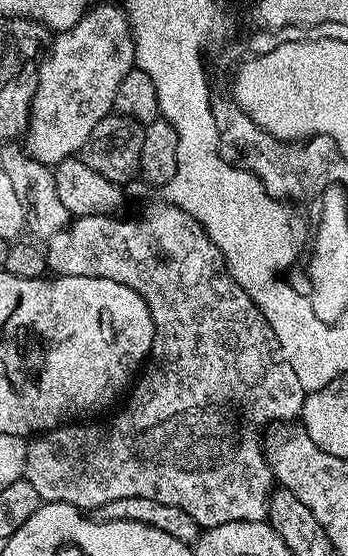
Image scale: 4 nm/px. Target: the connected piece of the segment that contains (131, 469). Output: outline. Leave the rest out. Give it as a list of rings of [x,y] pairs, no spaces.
[[[160,205],[151,207],[142,218],[119,218],[120,216],[112,214],[74,217],[71,224],[52,235],[48,239],[49,246],[44,247],[45,265],[54,275],[110,278],[119,284],[127,284],[127,288],[139,292],[139,296],[143,296],[151,312],[153,349],[149,351],[143,373],[132,387],[133,395],[131,395],[132,390],[128,395],[129,403],[110,422],[101,422],[98,426],[66,424],[36,435],[26,445],[24,481],[29,482],[31,488],[35,488],[35,492],[39,492],[42,502],[71,504],[82,512],[96,511],[98,506],[111,504],[111,500],[123,500],[127,496],[143,496],[146,500],[159,500],[159,504],[171,504],[175,508],[183,508],[183,512],[187,512],[187,516],[191,516],[191,520],[195,520],[201,528],[232,522],[263,522],[268,519],[269,496],[275,489],[275,479],[265,459],[263,431],[278,420],[300,419],[307,392],[303,384],[299,384],[299,376],[295,376],[295,368],[291,368],[271,324],[267,324],[263,312],[253,303],[251,295],[243,288],[239,288],[239,284],[231,276],[223,252],[215,248],[204,228],[194,218],[187,216],[187,212],[183,212],[177,206]]]

